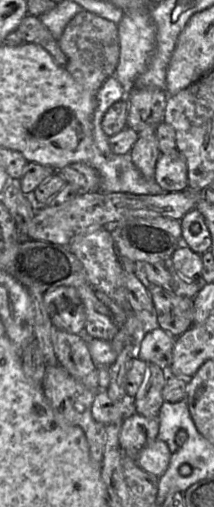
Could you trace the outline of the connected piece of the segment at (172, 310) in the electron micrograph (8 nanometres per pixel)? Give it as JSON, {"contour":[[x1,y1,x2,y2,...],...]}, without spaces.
{"contour":[[148,284,148,289,159,327,175,338,184,334,193,325,194,298,175,295,156,284]]}

